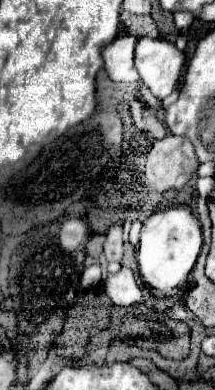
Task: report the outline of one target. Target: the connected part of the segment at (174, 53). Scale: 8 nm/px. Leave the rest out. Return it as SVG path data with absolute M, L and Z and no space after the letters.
M138 38L136 46L136 68L148 86L148 90L164 100L178 86L178 78L184 66L184 52L178 50L172 42Z

